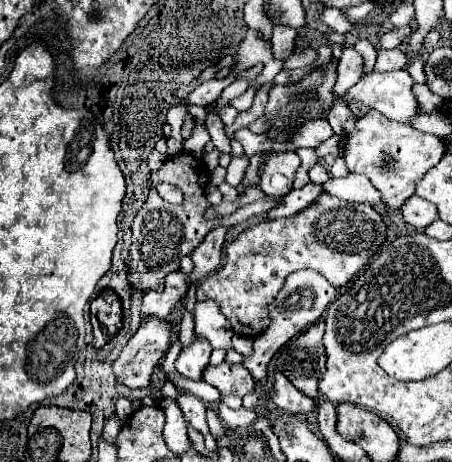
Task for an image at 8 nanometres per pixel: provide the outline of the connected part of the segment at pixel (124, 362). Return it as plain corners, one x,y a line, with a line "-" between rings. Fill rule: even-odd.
158,318
142,322
138,332
122,348
112,364
112,372
126,388
146,388
154,366
170,348
172,326

